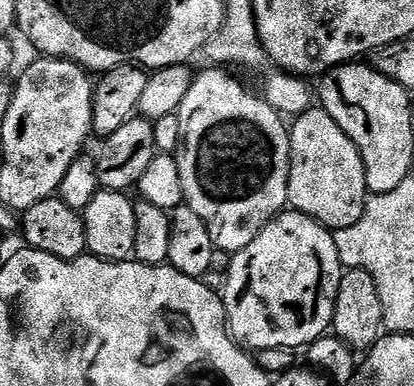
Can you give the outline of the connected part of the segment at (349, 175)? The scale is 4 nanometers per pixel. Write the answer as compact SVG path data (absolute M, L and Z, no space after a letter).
M312 107L304 111L299 117L293 118L290 130L290 174L288 175L288 205L295 213L303 213L313 221L318 221L322 226L331 231L347 229L360 219L366 210L368 190L366 188L366 176L364 175L364 163L362 153L340 131L340 123L328 115L328 111L321 107Z

